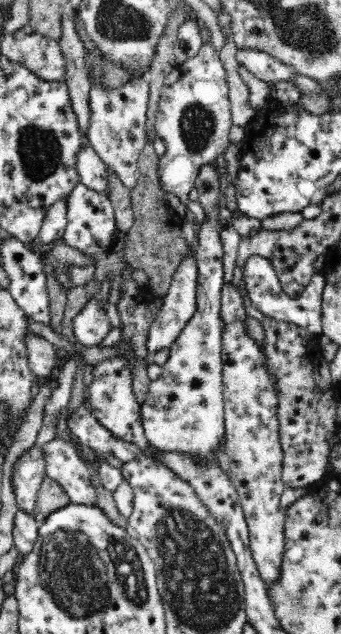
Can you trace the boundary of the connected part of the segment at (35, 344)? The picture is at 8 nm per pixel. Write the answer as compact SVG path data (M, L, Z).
M32 331L24 336L24 346L30 370L39 377L50 376L56 368L56 347Z

